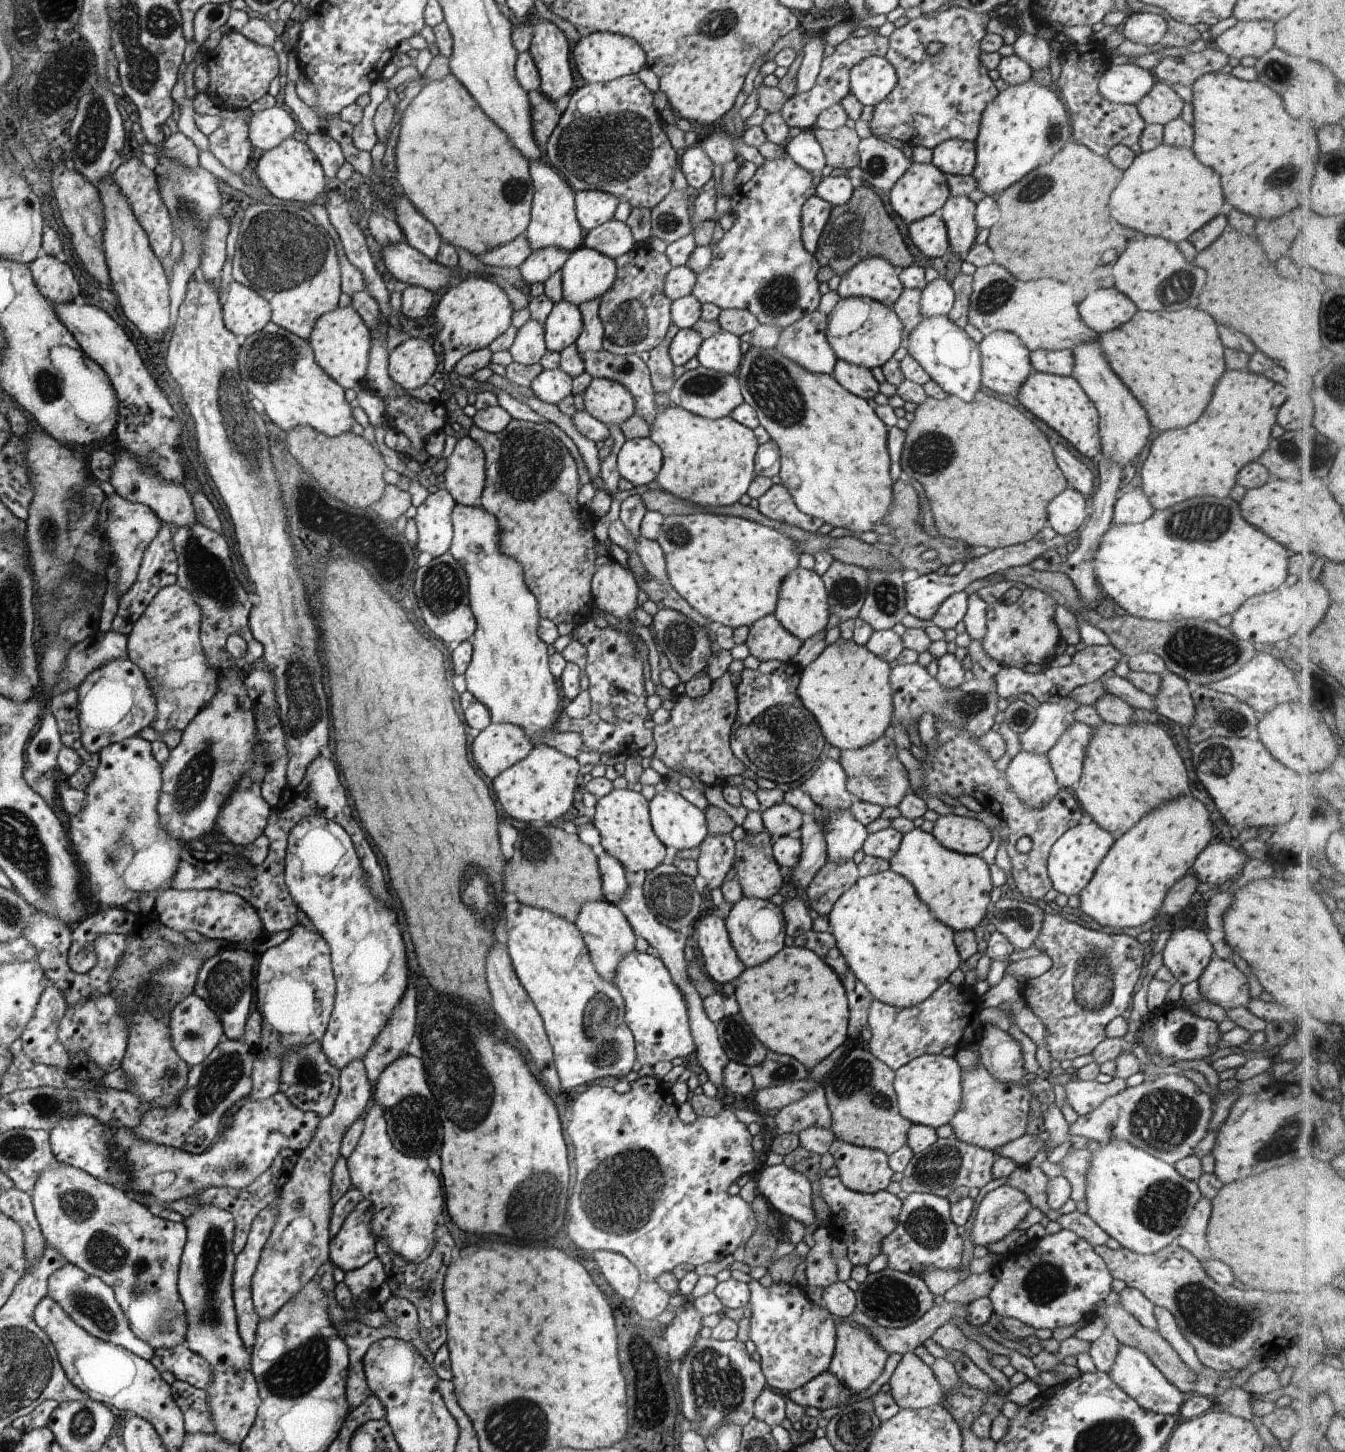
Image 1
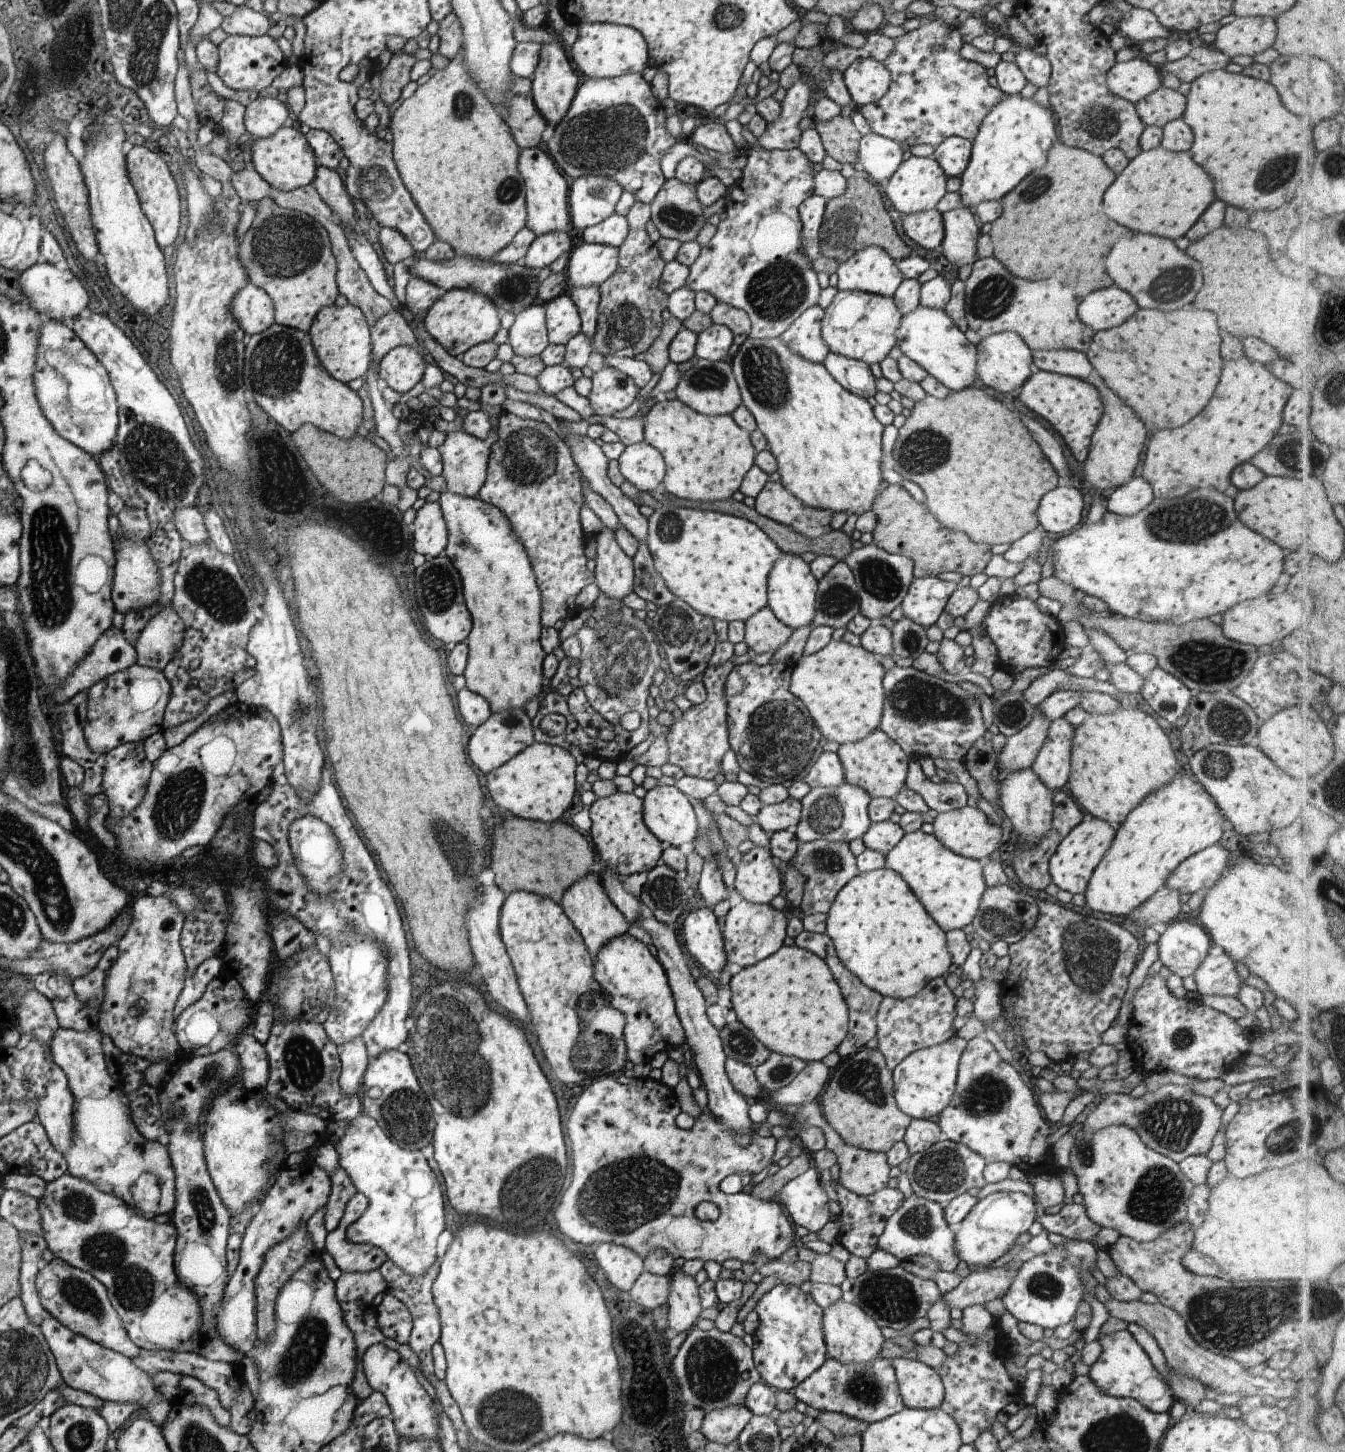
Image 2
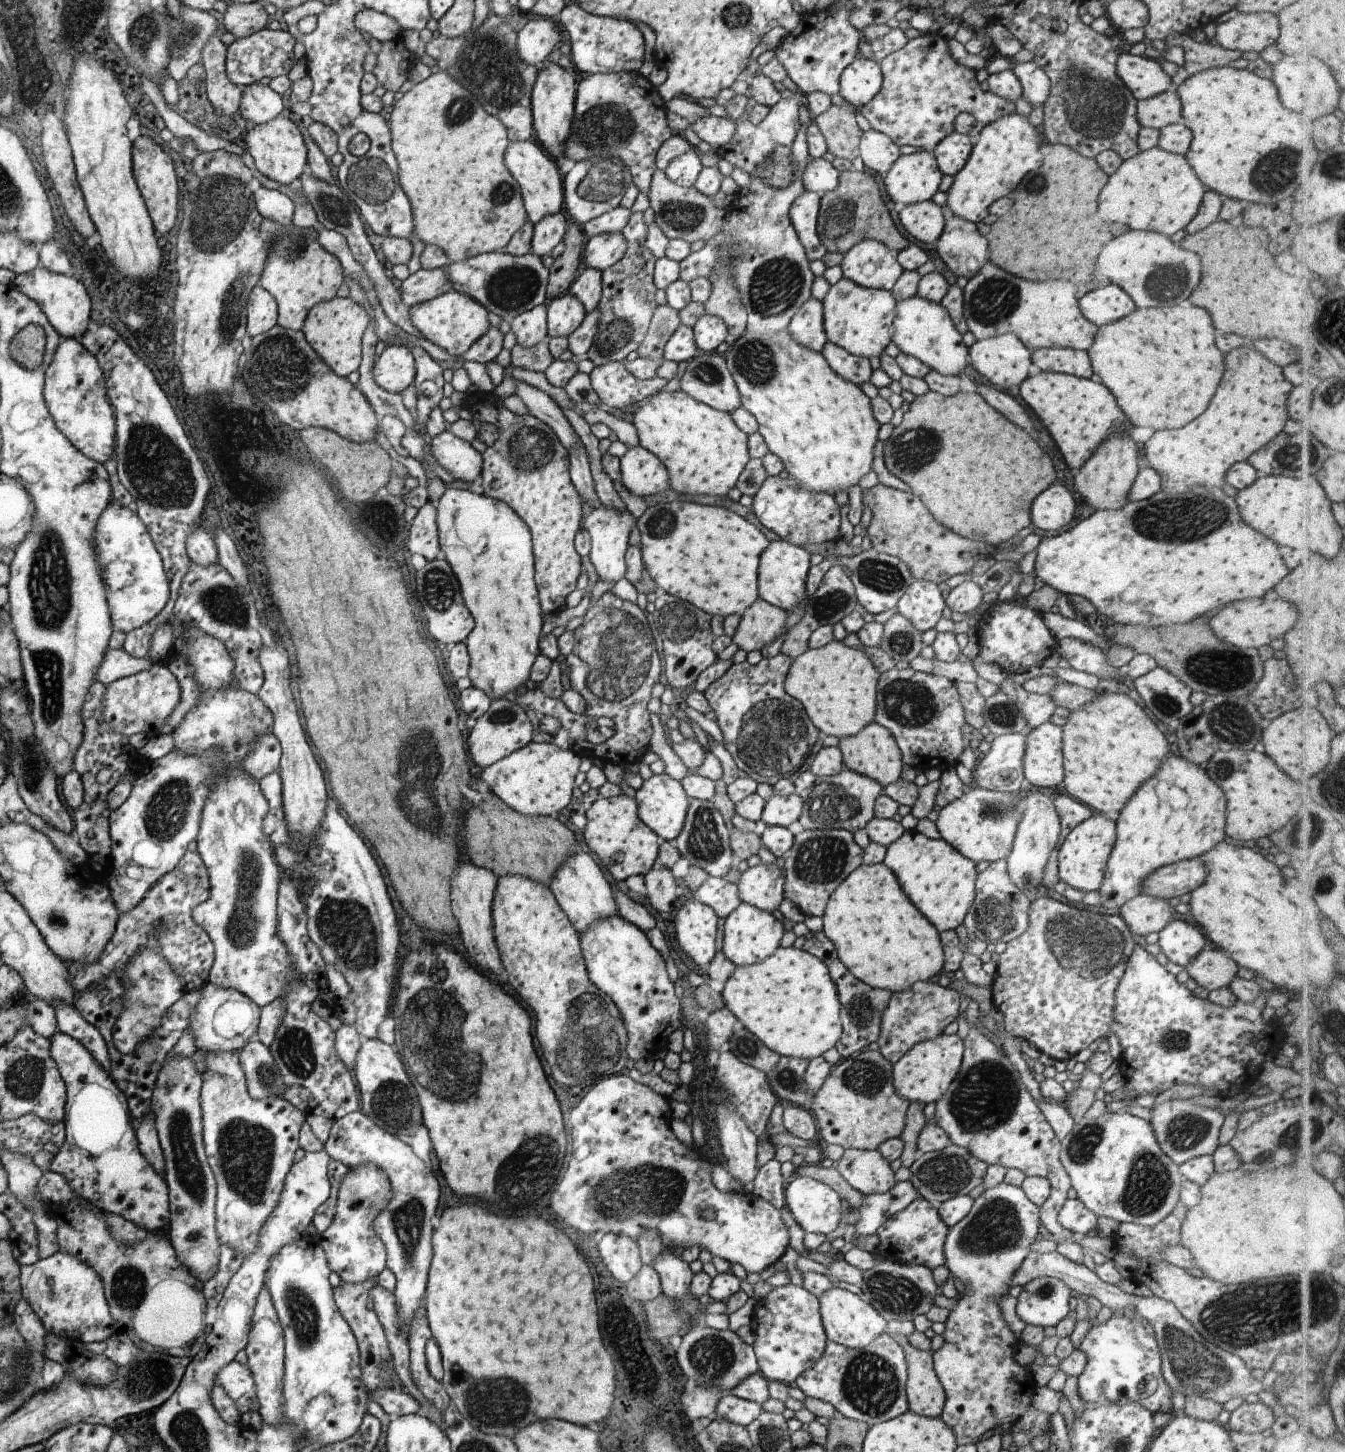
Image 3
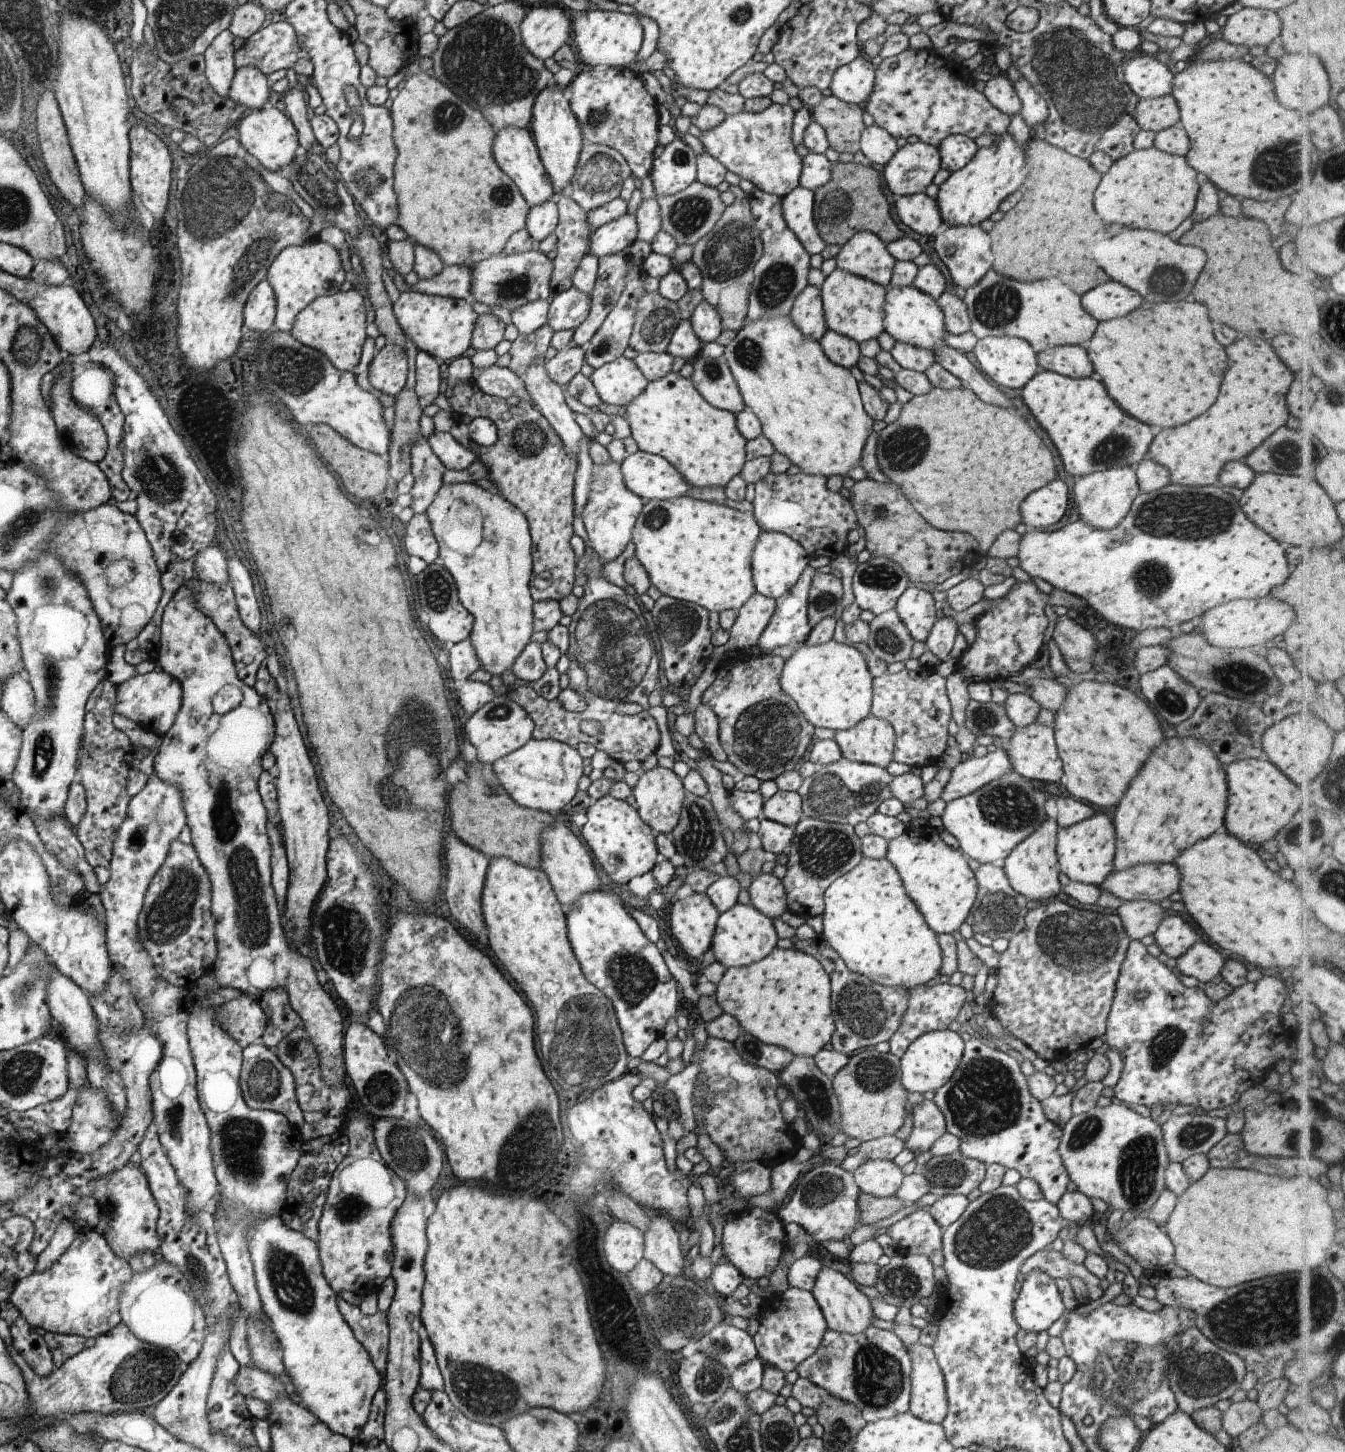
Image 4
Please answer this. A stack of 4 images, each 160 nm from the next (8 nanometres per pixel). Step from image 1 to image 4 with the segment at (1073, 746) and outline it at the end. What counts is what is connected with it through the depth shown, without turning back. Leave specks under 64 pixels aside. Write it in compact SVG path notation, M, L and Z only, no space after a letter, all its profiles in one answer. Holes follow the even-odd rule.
M1039 723L1016 727L1006 744L1012 769L1023 778L1039 785L1063 778L1063 763L1057 754L1053 728Z

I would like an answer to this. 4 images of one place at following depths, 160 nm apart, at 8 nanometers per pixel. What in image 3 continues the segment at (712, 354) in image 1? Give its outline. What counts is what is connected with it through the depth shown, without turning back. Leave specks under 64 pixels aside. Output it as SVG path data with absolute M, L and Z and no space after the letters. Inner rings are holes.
M705 313L693 328L694 340L699 353L715 353L729 334L726 324L718 316Z

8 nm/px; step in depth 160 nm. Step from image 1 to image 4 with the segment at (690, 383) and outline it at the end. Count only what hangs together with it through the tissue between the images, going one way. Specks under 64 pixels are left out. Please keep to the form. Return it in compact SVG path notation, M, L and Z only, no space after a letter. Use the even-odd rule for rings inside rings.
M699 353L692 363L692 384L708 404L734 415L745 408L744 400L724 355L712 358L703 357Z

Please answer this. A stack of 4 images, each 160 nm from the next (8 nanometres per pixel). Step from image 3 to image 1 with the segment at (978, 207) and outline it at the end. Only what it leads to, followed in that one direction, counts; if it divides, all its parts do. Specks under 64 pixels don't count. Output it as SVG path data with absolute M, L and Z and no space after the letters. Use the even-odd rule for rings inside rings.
M1030 79L999 92L982 113L975 140L976 162L971 175L977 180L976 189L996 197L1030 171L1050 164L1053 156L1073 140L1071 130L1065 103L1054 86L1040 86Z

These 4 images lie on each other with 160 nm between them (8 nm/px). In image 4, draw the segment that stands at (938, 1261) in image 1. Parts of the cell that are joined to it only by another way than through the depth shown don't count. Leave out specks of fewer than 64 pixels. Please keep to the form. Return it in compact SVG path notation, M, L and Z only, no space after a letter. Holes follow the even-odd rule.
M923 1208L890 1226L886 1234L897 1242L899 1252L914 1256L928 1256L930 1259L936 1252L943 1252L943 1232L944 1228L936 1223L928 1208Z

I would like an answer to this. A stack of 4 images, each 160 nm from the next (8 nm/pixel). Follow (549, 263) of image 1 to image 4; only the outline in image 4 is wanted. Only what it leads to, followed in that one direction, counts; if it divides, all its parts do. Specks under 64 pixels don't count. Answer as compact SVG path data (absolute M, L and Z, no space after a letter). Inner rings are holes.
M550 199L530 208L525 229L536 244L555 234L560 218L556 204L556 200Z

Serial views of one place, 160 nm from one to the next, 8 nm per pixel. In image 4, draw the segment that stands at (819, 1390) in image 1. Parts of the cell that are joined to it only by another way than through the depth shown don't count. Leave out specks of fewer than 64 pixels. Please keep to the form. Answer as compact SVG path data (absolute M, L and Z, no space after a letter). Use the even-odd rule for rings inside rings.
M870 1327L862 1334L850 1336L828 1330L814 1356L810 1356L802 1364L798 1364L796 1372L800 1378L810 1380L812 1384L815 1384L830 1396L834 1396L838 1400L844 1400L844 1402L850 1402L850 1404L856 1404L856 1408L860 1410L862 1418L867 1423L874 1423L909 1411L911 1359L907 1347L893 1331Z

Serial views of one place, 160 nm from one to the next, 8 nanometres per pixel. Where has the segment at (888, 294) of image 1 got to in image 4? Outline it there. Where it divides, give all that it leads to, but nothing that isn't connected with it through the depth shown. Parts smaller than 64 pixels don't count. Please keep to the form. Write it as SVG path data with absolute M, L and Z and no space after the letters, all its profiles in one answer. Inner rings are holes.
M872 232L852 234L836 258L837 268L889 288L896 260Z

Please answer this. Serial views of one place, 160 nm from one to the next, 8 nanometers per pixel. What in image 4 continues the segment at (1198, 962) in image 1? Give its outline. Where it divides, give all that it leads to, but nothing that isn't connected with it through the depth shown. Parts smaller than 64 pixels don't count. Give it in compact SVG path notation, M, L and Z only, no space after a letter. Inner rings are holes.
M1167 914L1162 924L1158 926L1158 930L1154 932L1154 939L1162 953L1170 958L1178 959L1184 956L1184 952L1190 950L1190 946L1198 942L1198 934L1180 916L1168 916Z

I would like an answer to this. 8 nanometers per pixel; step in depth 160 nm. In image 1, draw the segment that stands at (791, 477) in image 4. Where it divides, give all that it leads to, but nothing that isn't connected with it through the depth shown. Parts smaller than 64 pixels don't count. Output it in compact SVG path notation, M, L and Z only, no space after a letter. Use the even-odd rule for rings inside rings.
M772 485L758 499L758 510L768 518L783 523L794 525L803 531L811 533L818 532L818 529L825 523L822 519L808 516L798 510L794 504L792 495L782 485Z

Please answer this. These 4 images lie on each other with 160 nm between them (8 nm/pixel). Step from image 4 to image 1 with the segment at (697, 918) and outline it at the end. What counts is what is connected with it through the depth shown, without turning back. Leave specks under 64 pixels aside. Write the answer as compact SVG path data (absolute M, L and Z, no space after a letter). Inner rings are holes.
M715 912L700 915L696 920L691 933L696 933L696 940L698 940L698 948L702 952L700 961L702 961L701 967L704 973L712 981L734 984L735 980L742 974L745 969L744 964L738 958L734 947L729 939L729 934L725 925L725 919L721 919L716 916Z

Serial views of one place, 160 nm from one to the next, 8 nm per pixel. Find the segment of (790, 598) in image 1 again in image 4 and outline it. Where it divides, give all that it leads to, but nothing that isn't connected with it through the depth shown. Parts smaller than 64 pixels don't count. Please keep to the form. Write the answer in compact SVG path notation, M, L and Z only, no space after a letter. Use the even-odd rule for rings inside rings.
M761 532L758 544L752 552L752 578L755 590L763 596L774 600L790 592L798 582L802 572L809 566L810 557L802 546L790 536L778 532Z

